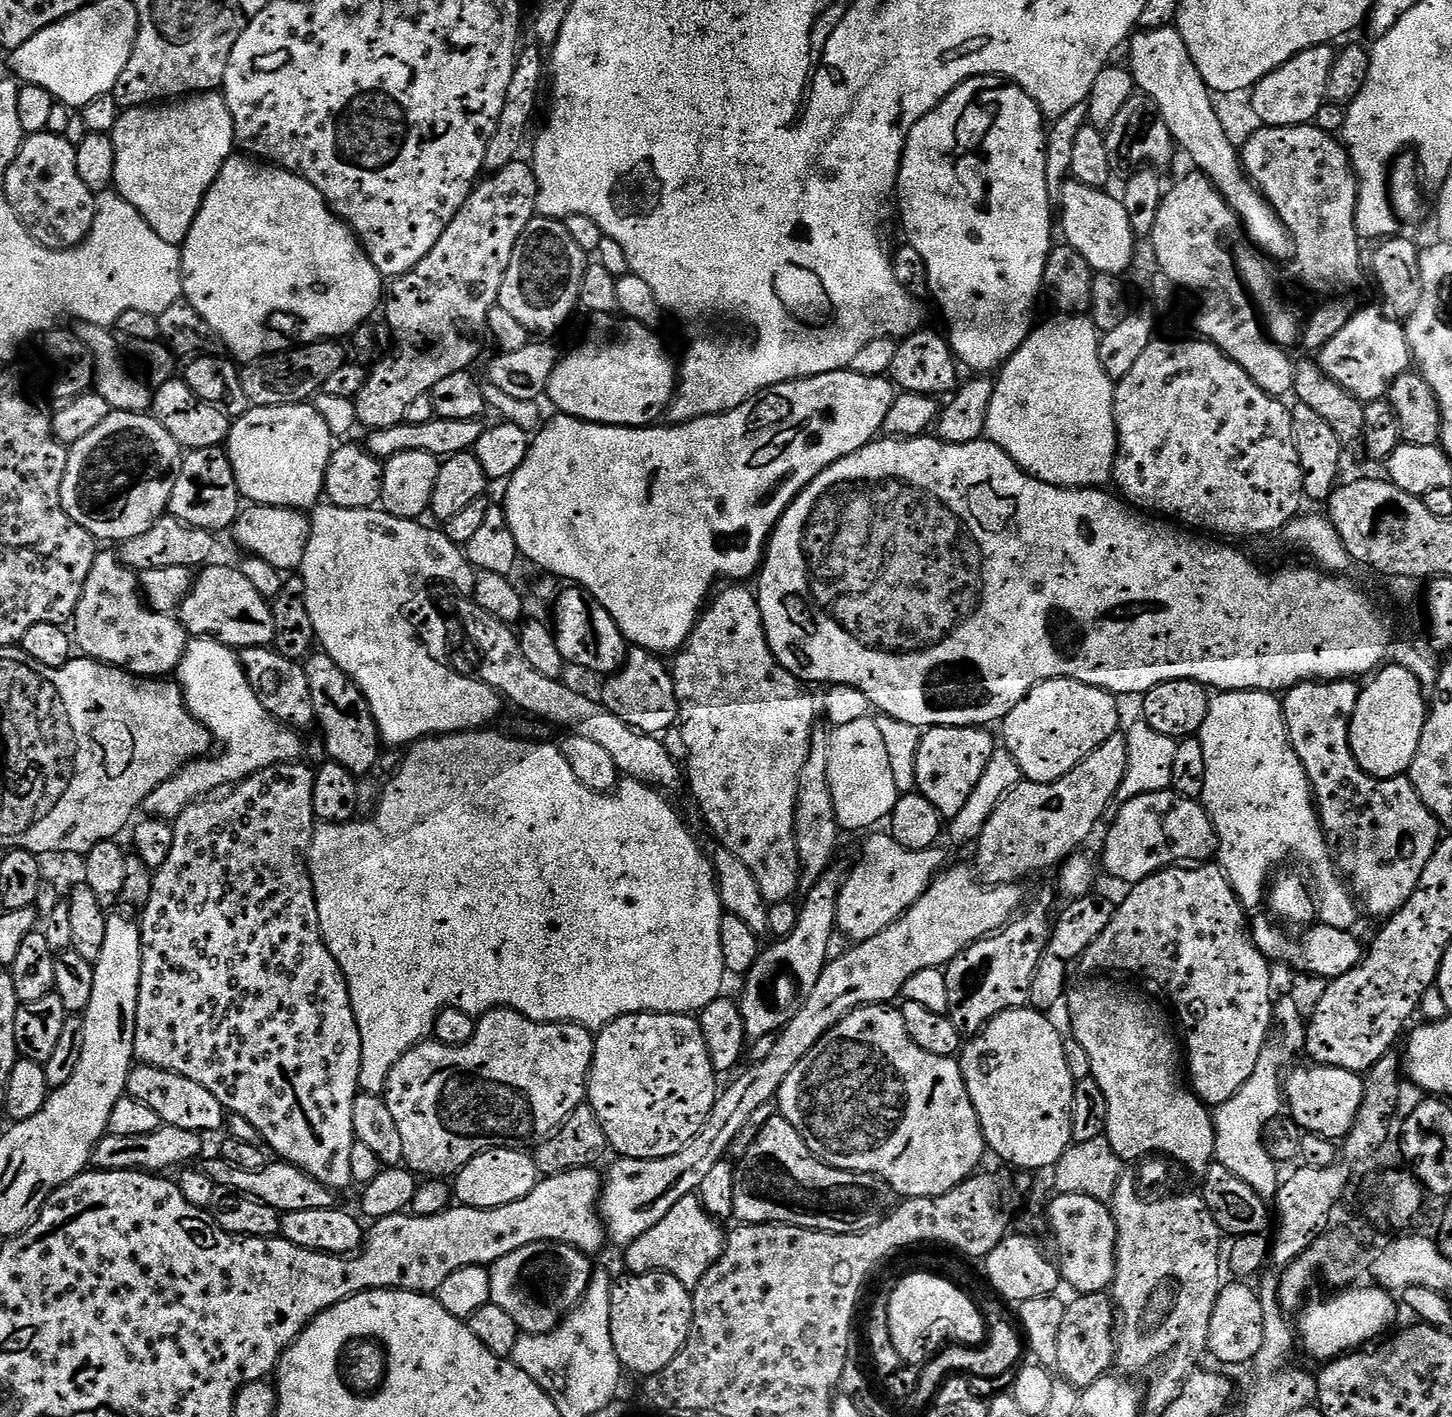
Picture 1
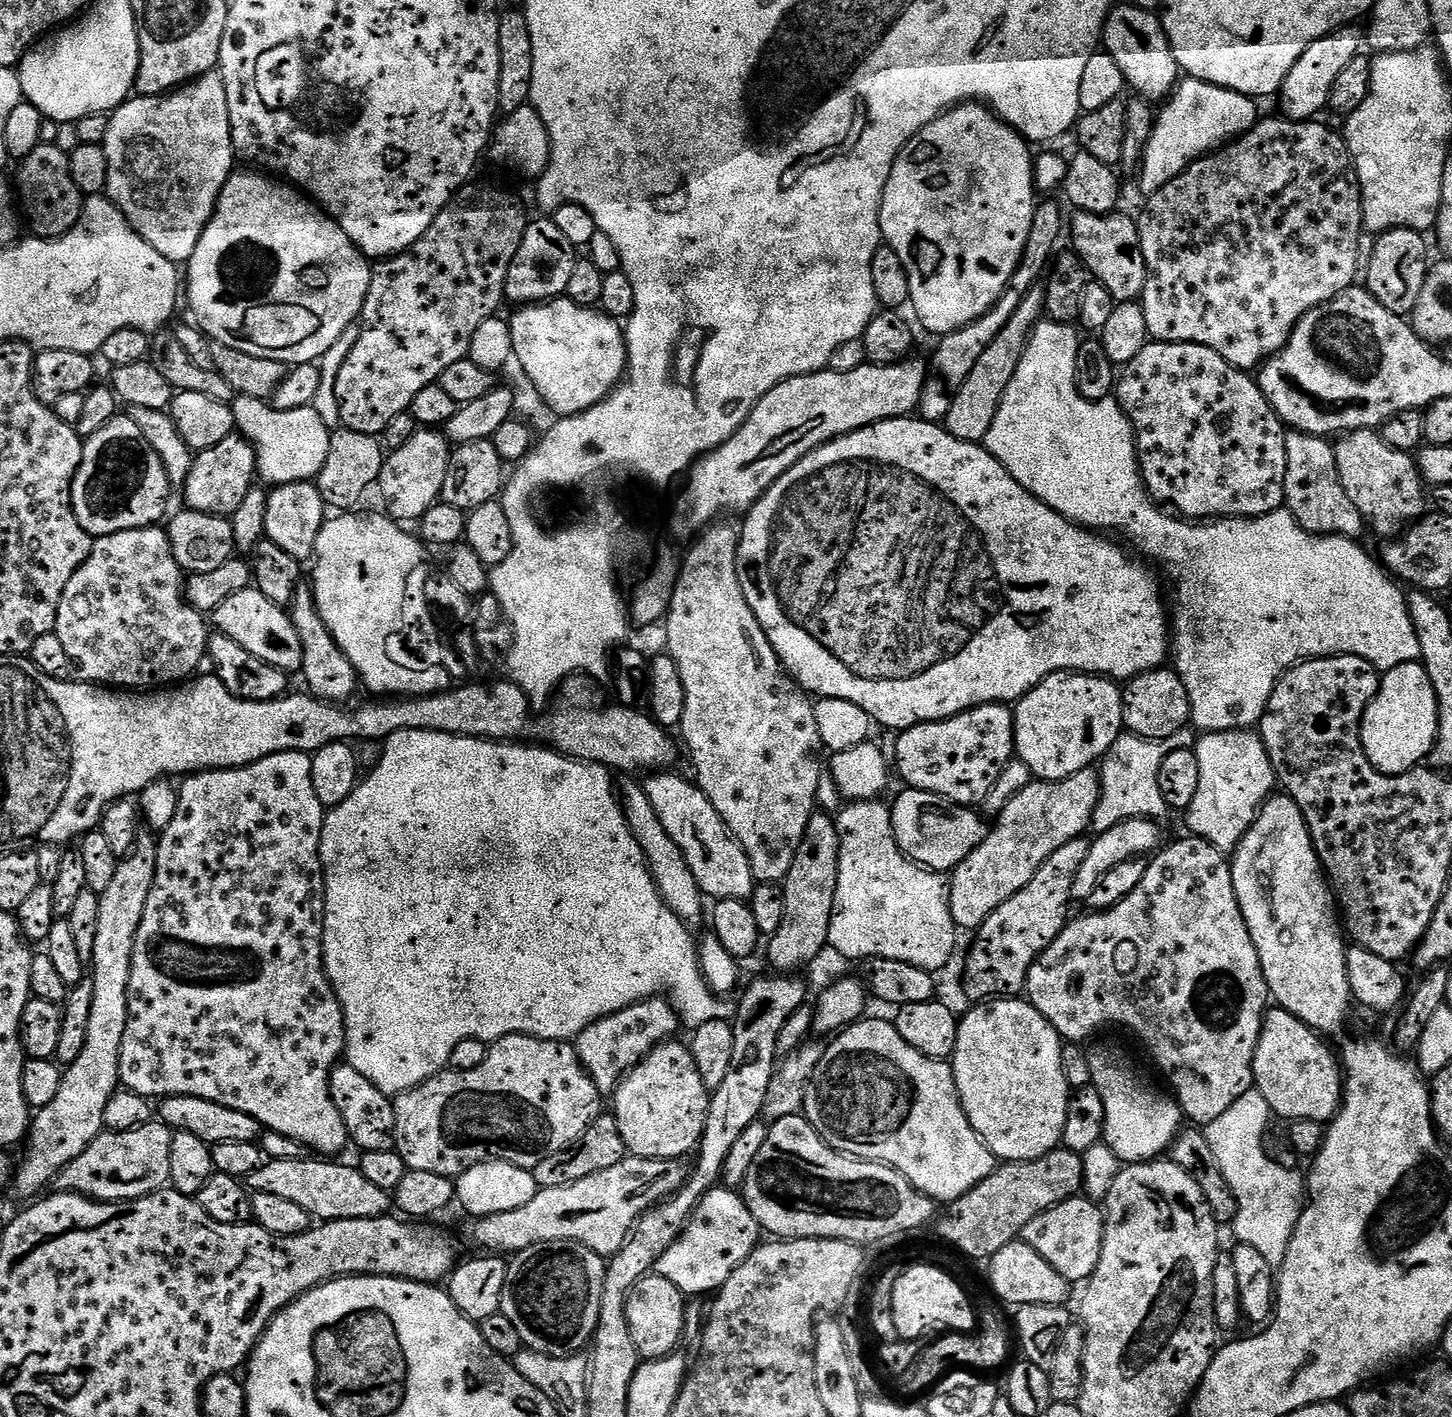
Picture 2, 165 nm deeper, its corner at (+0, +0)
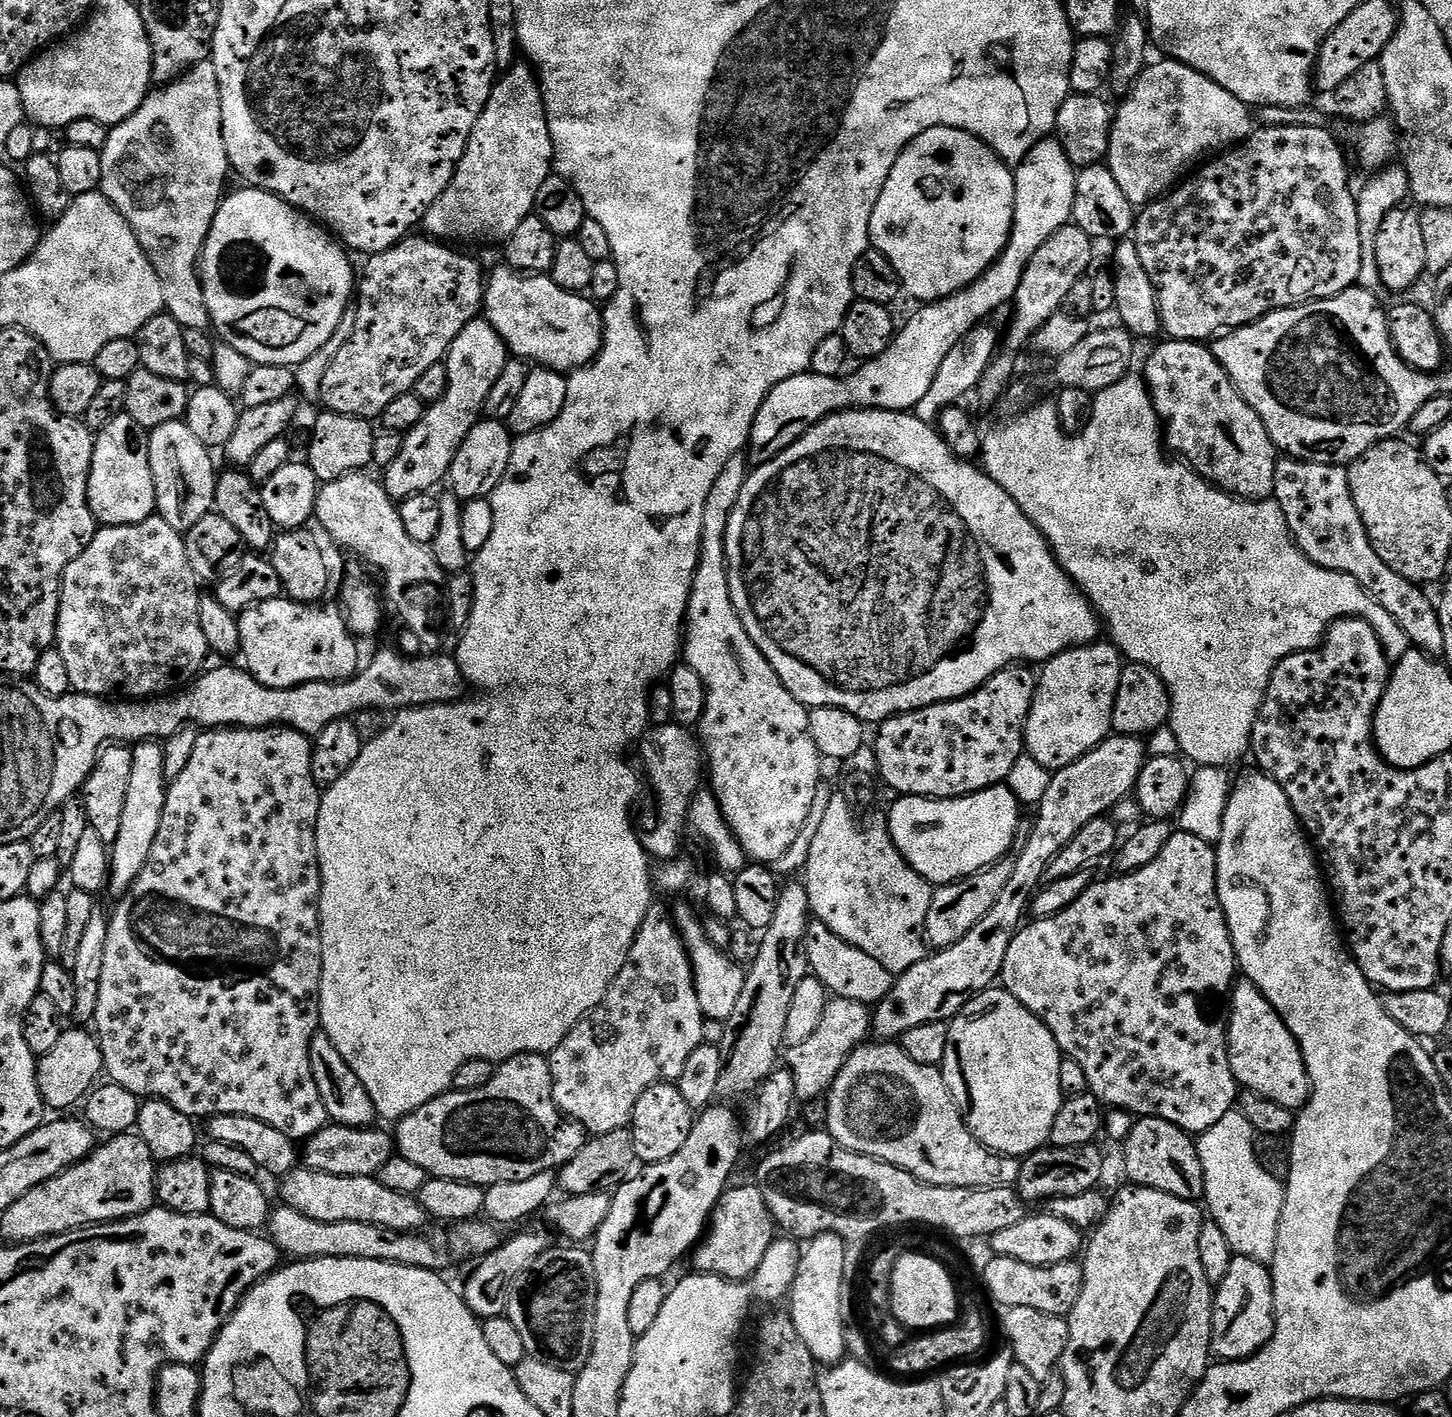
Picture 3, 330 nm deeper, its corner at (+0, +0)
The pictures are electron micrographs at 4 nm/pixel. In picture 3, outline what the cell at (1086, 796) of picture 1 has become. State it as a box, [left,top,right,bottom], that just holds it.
[924,858,1013,950]

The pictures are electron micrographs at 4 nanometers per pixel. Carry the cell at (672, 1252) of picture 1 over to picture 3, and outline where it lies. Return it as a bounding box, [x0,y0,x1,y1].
[690,1183,778,1280]

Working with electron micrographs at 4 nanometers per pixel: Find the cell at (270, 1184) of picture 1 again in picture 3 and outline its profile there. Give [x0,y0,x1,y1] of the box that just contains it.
[278,1166,430,1233]

